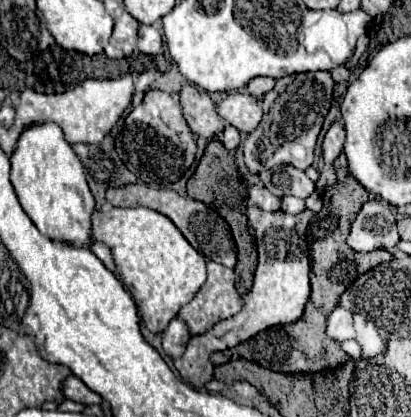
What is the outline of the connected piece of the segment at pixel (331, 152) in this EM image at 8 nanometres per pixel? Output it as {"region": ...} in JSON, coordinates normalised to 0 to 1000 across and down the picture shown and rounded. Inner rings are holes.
{"region":[[[815,293],[796,321],[791,321],[791,336],[786,336],[786,384],[791,384],[791,408],[781,412],[781,432],[786,436],[771,436],[771,456],[786,460],[796,451],[805,451],[815,436],[805,436],[815,427],[815,412],[810,412],[810,384],[835,365],[835,345],[839,345],[839,312],[825,293]]]}

